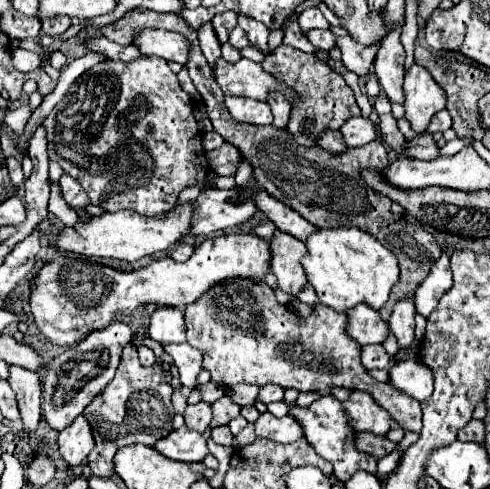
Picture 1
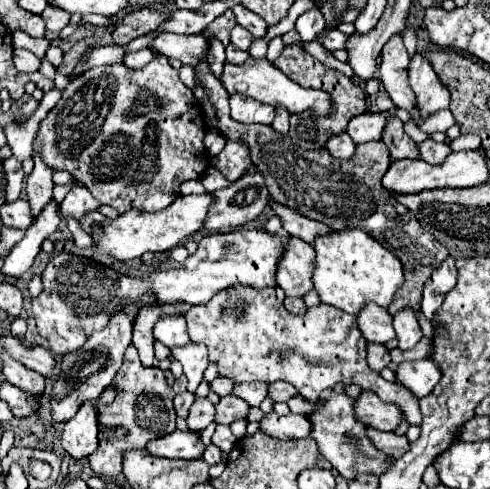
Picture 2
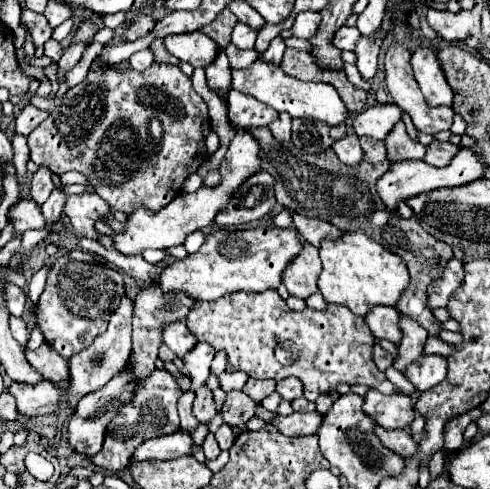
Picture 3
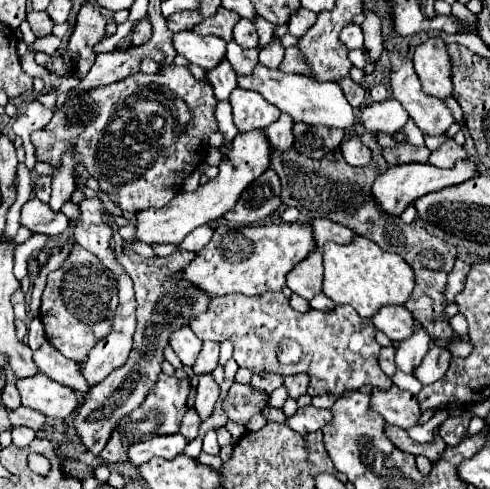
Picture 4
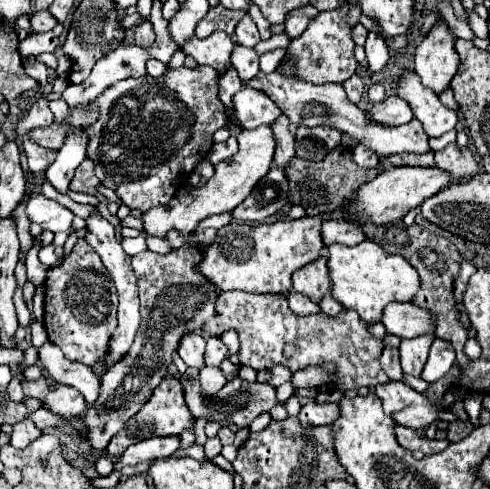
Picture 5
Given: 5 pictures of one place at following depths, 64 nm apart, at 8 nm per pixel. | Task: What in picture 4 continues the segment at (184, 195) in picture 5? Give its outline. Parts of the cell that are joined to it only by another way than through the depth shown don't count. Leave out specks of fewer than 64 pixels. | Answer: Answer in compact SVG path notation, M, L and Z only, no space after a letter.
M240 132L232 140L232 150L226 160L220 162L220 174L214 180L208 180L208 184L198 186L194 192L178 192L164 208L148 208L136 214L136 236L134 242L144 244L174 244L178 246L186 234L190 234L194 228L204 226L212 220L218 220L232 204L236 204L236 196L244 192L244 188L256 180L266 168L268 168L268 156L270 156L270 142L266 140L266 132Z

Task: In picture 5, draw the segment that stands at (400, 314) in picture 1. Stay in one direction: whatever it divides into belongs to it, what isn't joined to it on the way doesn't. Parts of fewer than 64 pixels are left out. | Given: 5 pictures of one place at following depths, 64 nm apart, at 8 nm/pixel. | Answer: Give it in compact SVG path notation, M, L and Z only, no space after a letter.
M424 334L424 336L416 336L412 340L402 340L400 342L400 364L404 374L412 374L412 376L420 376L420 368L424 368L424 360L428 356L430 344L432 344L434 336Z

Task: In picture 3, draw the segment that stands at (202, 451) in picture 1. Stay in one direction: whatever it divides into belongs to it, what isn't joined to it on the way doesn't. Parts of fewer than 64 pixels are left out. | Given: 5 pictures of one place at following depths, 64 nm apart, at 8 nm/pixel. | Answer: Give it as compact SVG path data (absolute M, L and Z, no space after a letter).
M174 432L168 436L160 436L160 438L152 438L146 440L144 444L140 444L140 448L136 448L134 458L136 460L172 460L172 458L180 458L180 456L190 456L192 454L192 438L188 432Z

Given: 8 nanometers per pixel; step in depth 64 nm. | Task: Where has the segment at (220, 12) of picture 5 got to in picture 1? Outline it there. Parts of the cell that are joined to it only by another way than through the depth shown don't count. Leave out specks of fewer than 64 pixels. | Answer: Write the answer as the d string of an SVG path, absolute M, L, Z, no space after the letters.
M236 12L216 14L216 16L212 18L212 24L214 24L214 28L216 28L216 36L218 36L220 44L224 44L224 42L228 42L228 36L230 36L232 28L238 24L238 16L236 16Z

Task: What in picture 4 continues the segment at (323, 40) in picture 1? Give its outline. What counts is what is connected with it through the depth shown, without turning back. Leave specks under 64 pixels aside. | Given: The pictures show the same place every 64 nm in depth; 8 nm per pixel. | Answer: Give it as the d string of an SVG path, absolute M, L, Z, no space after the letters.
M348 24L342 32L340 32L340 42L348 48L348 50L354 50L354 48L362 48L364 44L364 36L362 36L362 28L358 24Z

